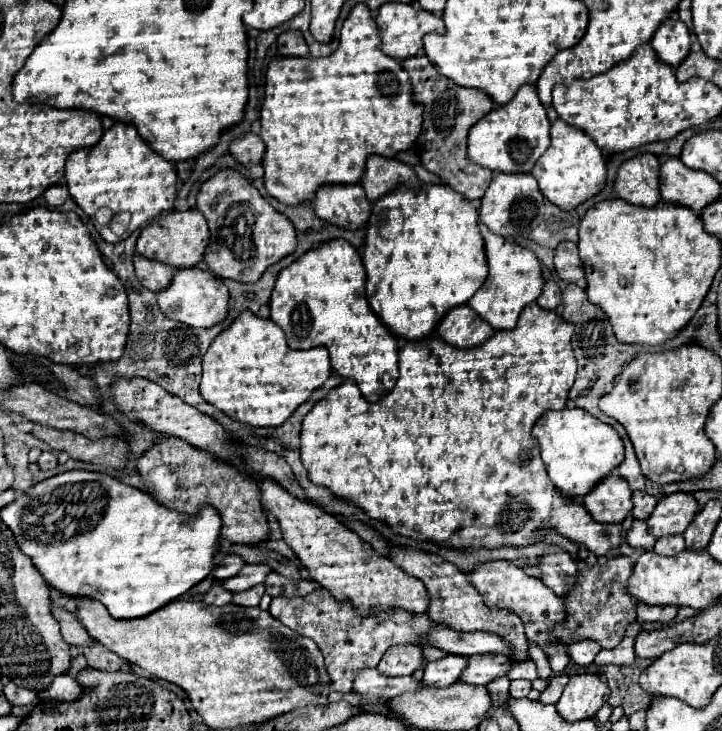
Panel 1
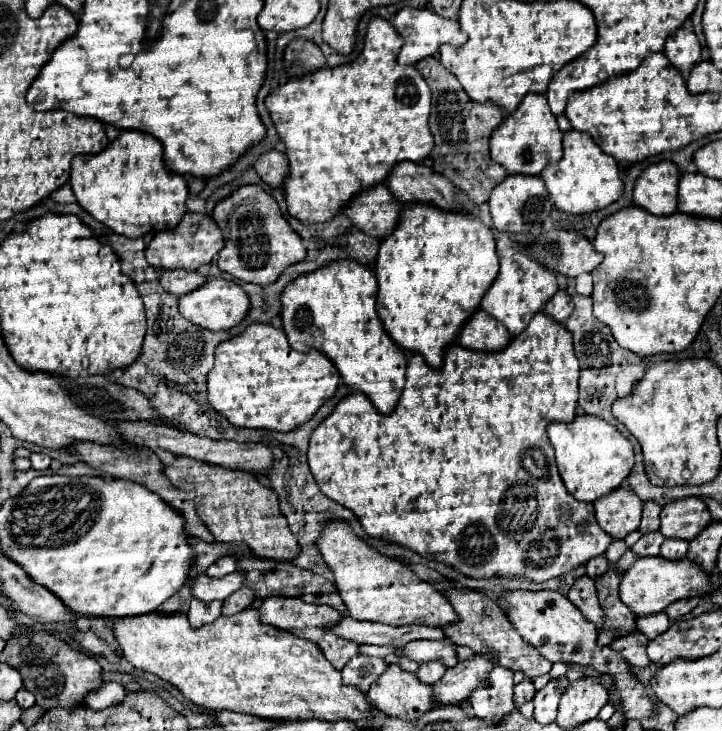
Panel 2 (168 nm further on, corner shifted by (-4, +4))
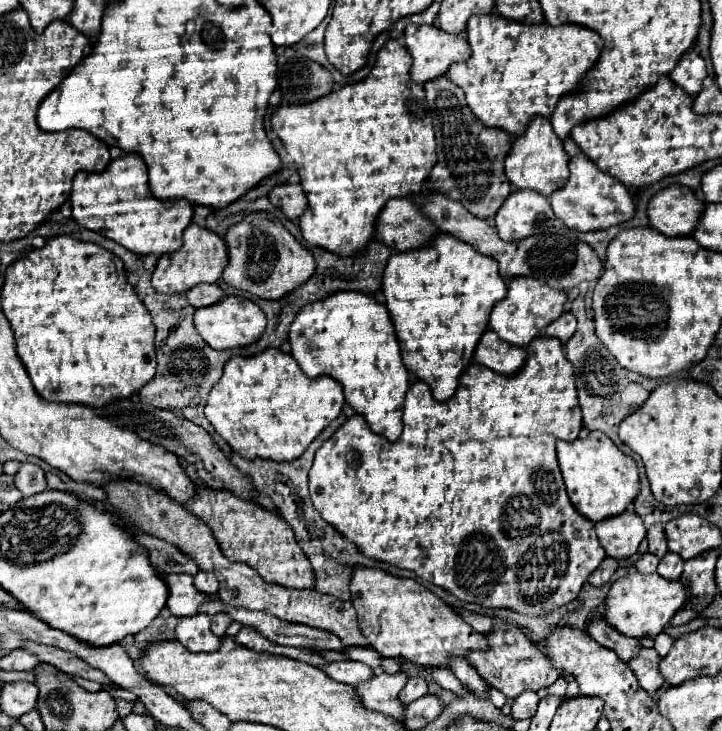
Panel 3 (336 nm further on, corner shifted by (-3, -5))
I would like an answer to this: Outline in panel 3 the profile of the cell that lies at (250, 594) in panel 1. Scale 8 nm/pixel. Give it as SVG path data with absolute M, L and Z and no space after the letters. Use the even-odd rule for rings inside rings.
M227 614L211 616L211 632L217 634L217 636L223 636L229 624L231 624L231 618L227 618Z

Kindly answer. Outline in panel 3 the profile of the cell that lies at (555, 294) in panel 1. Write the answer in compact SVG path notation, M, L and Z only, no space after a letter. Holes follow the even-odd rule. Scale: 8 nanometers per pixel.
M565 312L561 318L551 322L551 326L547 326L545 336L547 338L557 338L557 340L561 340L565 344L575 334L575 322L577 322L575 316L571 312Z

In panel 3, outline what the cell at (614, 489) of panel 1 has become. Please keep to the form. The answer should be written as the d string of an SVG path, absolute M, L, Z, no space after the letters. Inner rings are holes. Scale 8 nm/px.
M631 510L619 514L619 516L607 518L603 522L597 522L595 530L597 530L599 542L601 542L603 550L607 552L607 556L615 558L619 562L637 554L637 548L647 534L643 520Z

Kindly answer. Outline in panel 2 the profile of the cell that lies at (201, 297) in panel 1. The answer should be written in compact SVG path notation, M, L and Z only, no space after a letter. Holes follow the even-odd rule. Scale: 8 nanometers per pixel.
M212 277L202 287L182 295L178 299L178 311L184 319L192 321L198 327L204 327L210 331L222 331L222 329L230 329L238 325L244 319L244 315L248 313L248 295L242 291L238 283L220 279L220 277Z

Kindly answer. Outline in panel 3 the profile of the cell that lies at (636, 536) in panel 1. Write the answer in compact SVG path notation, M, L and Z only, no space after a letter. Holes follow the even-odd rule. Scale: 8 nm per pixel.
M645 554L641 560L637 560L635 568L641 572L641 574L651 574L657 570L657 564L659 564L659 558L655 554Z

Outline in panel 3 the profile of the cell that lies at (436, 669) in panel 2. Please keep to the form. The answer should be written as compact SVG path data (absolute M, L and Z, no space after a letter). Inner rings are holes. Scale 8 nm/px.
M409 678L405 688L403 688L403 692L399 694L399 702L407 706L407 704L411 704L413 700L417 700L417 698L421 698L425 694L427 694L425 680L423 678Z

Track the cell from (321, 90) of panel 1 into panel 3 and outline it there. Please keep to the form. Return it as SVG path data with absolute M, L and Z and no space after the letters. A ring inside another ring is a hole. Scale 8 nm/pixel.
M389 40L389 42L379 50L377 62L375 62L371 74L369 74L363 82L343 86L341 90L331 92L327 98L319 98L319 102L313 102L311 106L283 106L283 108L277 108L275 114L271 116L271 128L273 128L273 132L281 138L283 146L285 146L287 152L289 152L289 156L291 156L293 162L297 164L297 170L299 170L299 176L301 176L301 186L303 186L307 198L311 200L309 210L307 210L307 212L301 216L301 220L299 220L303 238L305 238L311 246L325 248L325 250L329 250L331 254L337 254L337 256L341 256L341 258L355 256L355 254L363 254L367 242L371 242L373 236L375 236L375 222L377 222L379 212L381 212L383 206L387 204L387 200L391 200L391 198L407 198L407 196L415 196L415 194L421 192L421 186L423 186L425 178L429 176L431 168L433 168L435 162L437 162L437 152L435 152L433 116L431 116L431 112L429 112L429 104L427 104L427 100L425 100L425 90L423 90L423 86L411 82L411 76L409 76L411 64L413 64L413 58L411 58L411 54L407 54L405 46L401 46L397 40Z

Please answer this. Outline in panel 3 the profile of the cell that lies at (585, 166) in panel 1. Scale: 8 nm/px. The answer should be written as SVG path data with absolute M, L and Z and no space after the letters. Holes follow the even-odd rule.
M579 154L569 162L571 176L567 184L557 190L549 200L553 206L555 216L573 230L579 232L593 232L593 230L605 230L623 222L629 222L635 216L635 204L629 194L629 190L621 184L615 182L609 174L603 174L585 154Z

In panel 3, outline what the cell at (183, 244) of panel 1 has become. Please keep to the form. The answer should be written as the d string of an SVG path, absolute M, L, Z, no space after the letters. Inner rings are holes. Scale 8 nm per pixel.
M189 224L183 234L183 246L177 252L163 254L159 258L151 284L161 294L185 294L187 290L191 290L193 286L201 284L201 282L215 284L221 278L227 264L229 264L229 256L227 256L225 240L221 240L215 232L211 232L207 228Z

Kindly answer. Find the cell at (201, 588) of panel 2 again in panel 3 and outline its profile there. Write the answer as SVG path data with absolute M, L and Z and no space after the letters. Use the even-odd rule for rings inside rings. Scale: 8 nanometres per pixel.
M163 574L163 580L169 590L165 606L177 618L193 616L197 612L197 606L201 606L207 598L211 598L211 596L199 594L191 582L191 576L187 574Z

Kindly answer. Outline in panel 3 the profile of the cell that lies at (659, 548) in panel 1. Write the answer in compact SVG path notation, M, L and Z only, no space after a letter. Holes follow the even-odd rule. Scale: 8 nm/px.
M667 552L661 562L659 562L659 568L657 568L657 574L667 578L667 580L679 580L683 572L683 560L679 558L679 554L671 554Z

